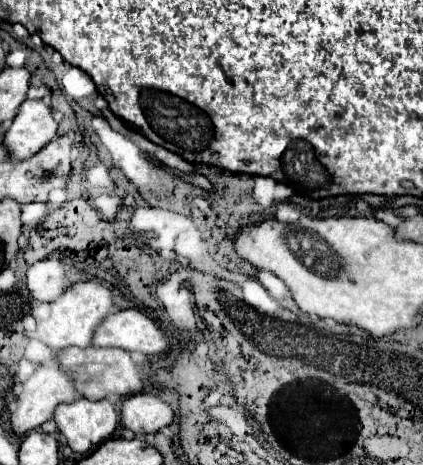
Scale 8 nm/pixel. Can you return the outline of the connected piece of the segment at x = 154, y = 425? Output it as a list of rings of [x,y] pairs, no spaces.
[[[153,392],[135,394],[121,404],[121,422],[135,434],[155,434],[175,420],[175,410]]]

